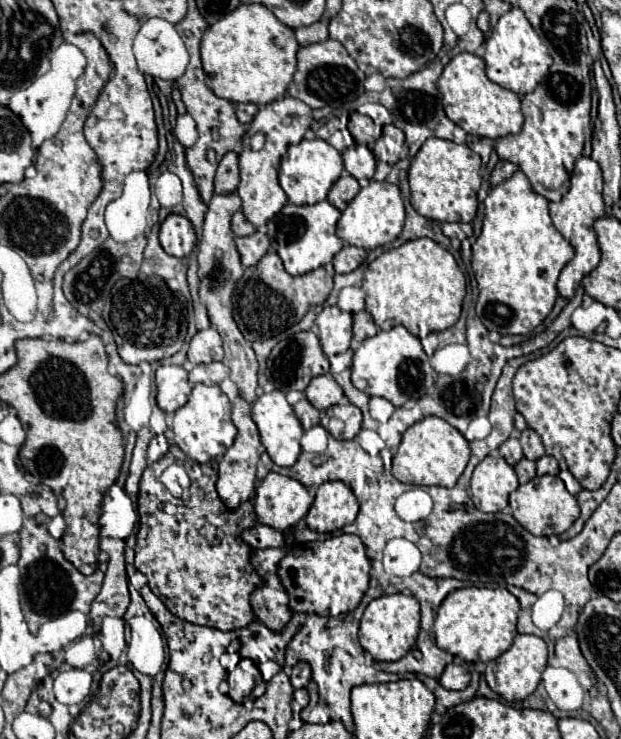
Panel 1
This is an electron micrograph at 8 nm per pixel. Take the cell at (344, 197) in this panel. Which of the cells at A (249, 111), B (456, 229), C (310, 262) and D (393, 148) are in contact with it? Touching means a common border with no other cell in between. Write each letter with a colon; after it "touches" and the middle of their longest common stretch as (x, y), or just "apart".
A: apart
B: apart
C: touches (333, 205)
D: apart

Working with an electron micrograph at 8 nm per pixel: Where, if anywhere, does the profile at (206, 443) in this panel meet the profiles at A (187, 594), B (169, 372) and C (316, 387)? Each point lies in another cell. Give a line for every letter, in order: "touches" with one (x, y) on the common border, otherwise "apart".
A: touches (185, 453)
B: touches (185, 401)
C: apart

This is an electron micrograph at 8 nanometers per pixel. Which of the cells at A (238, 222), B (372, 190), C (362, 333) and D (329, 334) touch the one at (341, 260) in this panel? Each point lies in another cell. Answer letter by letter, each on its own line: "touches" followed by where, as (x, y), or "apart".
A: apart
B: touches (356, 246)
C: apart
D: apart

